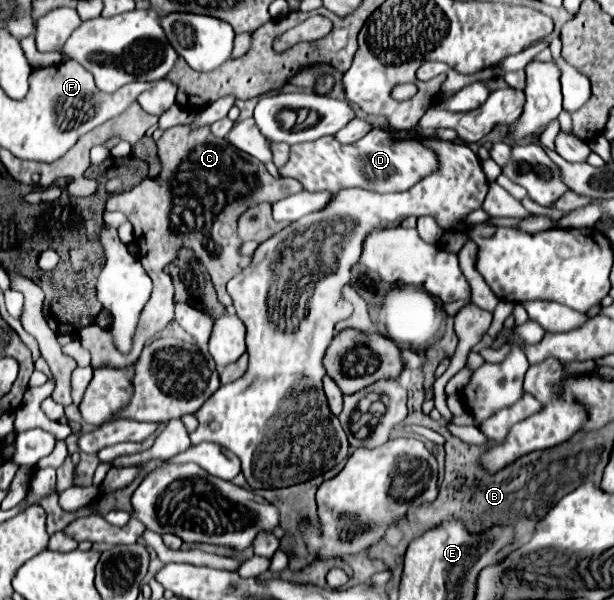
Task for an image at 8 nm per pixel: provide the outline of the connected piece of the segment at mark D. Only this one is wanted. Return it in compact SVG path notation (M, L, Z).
M374 129L356 143L342 145L334 137L320 137L310 143L292 145L288 163L280 169L282 177L298 179L308 191L340 191L346 187L364 187L378 193L406 191L414 183L440 167L434 149L418 139L394 139L384 129Z

